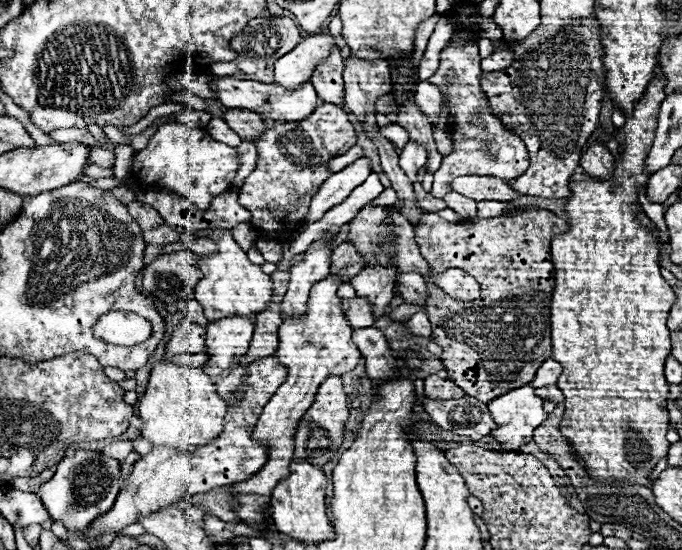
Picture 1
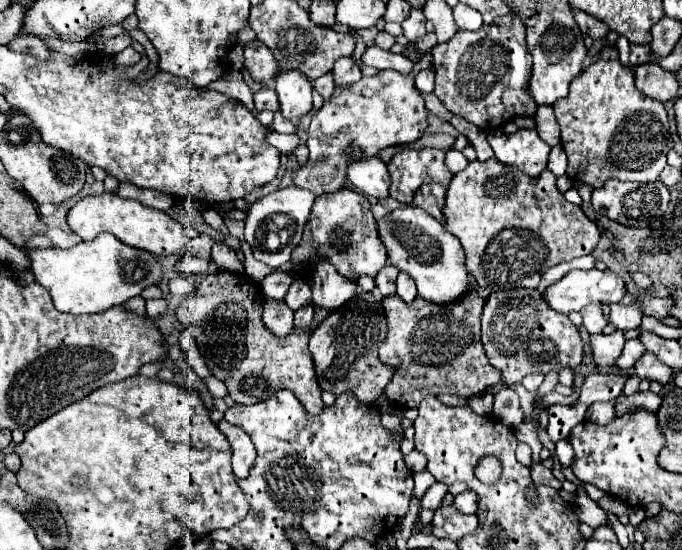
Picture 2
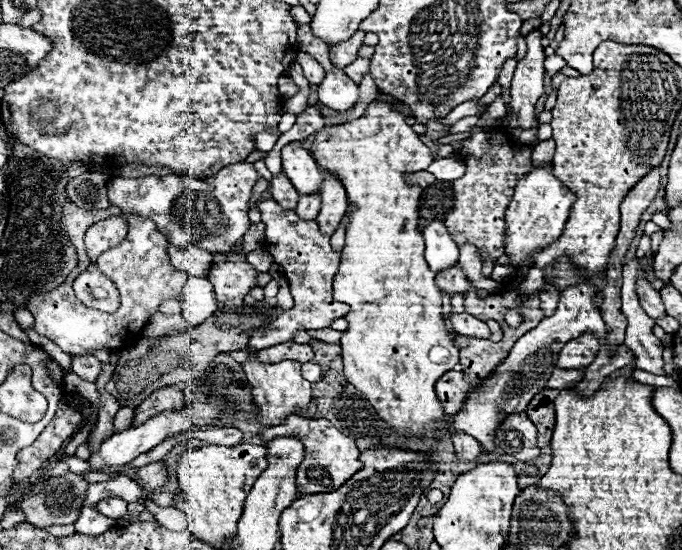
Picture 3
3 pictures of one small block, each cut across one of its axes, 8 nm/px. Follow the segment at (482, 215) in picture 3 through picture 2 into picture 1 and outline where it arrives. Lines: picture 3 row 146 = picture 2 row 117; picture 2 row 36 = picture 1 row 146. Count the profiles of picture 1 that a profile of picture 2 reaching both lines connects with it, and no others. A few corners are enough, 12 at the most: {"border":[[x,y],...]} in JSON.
{"border":[[448,44],[430,84],[444,94],[452,152],[432,194],[456,176],[518,178],[528,150],[480,88],[476,44]]}

